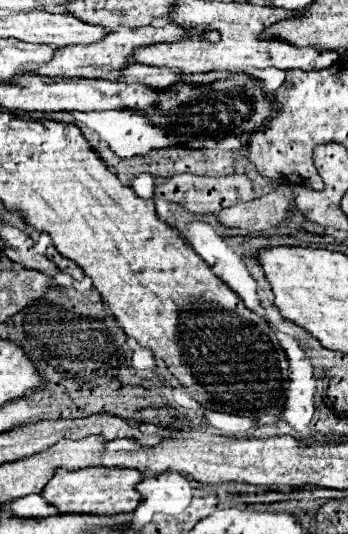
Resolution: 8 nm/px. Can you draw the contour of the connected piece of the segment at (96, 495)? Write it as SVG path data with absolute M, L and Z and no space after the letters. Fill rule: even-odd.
M90 467L80 471L56 471L54 477L42 491L42 497L54 505L60 513L92 513L92 515L122 515L132 513L140 505L140 491L136 485L144 475L136 469L108 469L108 467Z

